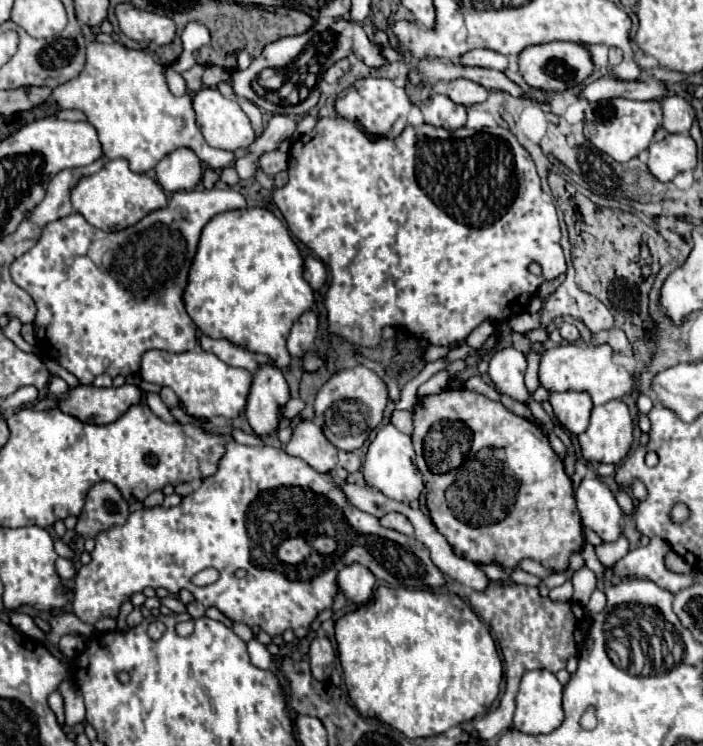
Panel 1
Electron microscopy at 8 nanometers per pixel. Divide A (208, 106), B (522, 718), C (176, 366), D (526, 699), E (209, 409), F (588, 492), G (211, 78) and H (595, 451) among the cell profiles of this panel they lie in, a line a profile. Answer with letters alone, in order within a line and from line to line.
A
B D
C E
F
G
H

